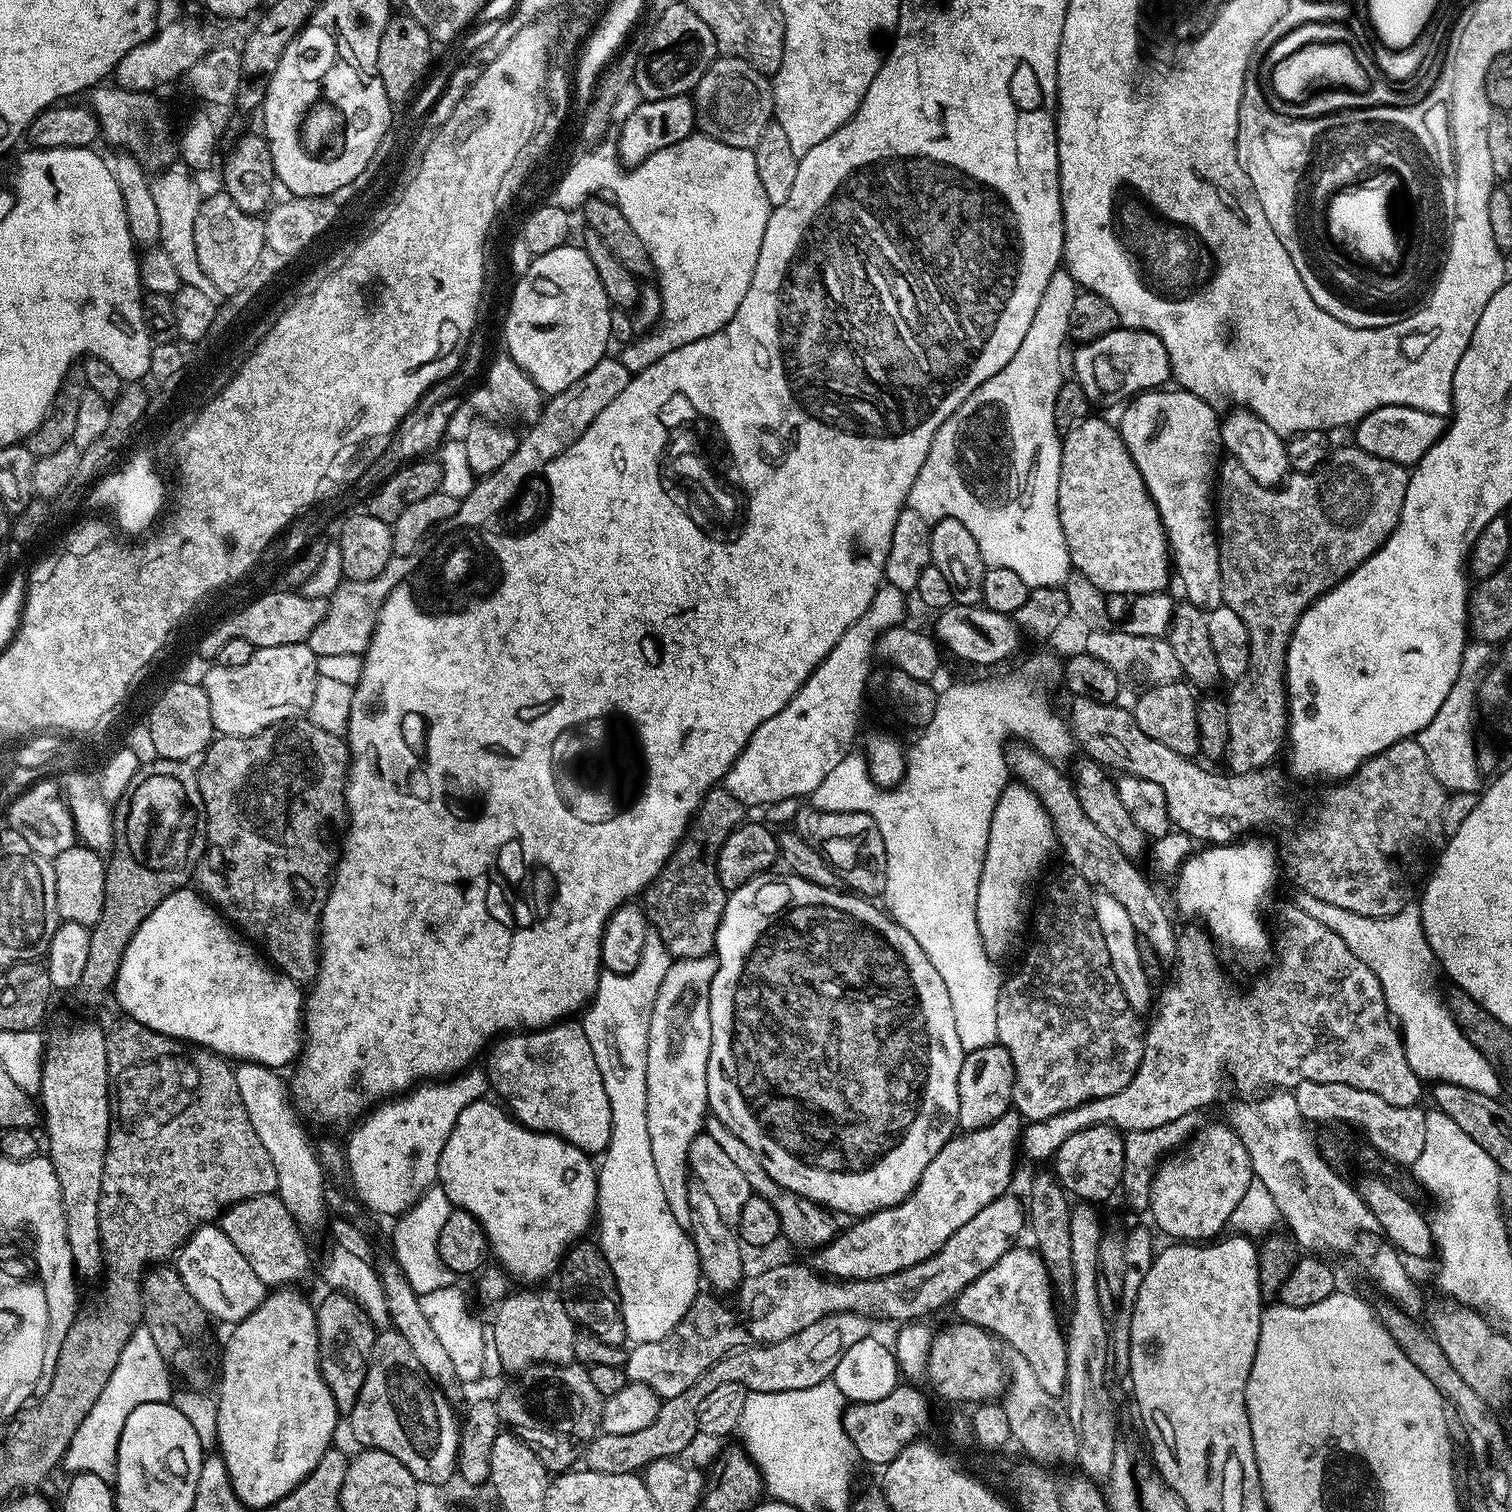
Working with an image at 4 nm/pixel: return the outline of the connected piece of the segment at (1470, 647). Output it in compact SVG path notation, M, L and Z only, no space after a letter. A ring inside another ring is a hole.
M1469 642L1464 646L1462 666L1458 670L1458 678L1454 678L1454 686L1450 686L1450 694L1446 694L1446 702L1438 709L1438 714L1429 724L1417 732L1414 739L1422 746L1422 754L1426 754L1426 762L1430 762L1430 770L1434 778L1449 793L1474 792L1482 788L1482 773L1476 765L1477 741L1472 741L1472 707L1478 704L1478 689L1486 671L1488 659L1493 649L1483 642Z

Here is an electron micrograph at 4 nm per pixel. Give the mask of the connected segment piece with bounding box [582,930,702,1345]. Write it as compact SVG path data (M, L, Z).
M650 930L646 934L642 962L638 962L630 974L601 971L596 993L583 1013L585 1016L582 1016L584 1033L590 1041L590 1050L594 1050L594 1062L598 1062L602 1086L606 1086L606 1098L610 1098L612 1111L610 1146L602 1154L601 1160L604 1161L599 1161L596 1177L598 1228L600 1224L598 1243L616 1279L626 1337L632 1340L633 1345L666 1338L666 1334L670 1334L670 1330L682 1322L686 1310L690 1310L702 1292L700 1261L696 1259L691 1235L682 1226L678 1226L678 1218L670 1214L670 1206L666 1206L666 1194L658 1183L658 1173L654 1171L654 1154L650 1154L650 1126L646 1118L646 1050L650 1038L650 1018L654 1010L654 998L658 998L658 986L662 986L662 978L666 978L666 970L670 970L673 959L660 935Z

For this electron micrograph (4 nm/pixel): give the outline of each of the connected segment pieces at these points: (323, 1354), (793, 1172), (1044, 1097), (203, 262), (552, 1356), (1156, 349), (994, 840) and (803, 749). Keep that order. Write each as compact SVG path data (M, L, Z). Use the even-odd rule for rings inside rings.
M329 1291L327 1295L321 1298L320 1304L318 1300L315 1305L320 1373L326 1386L330 1386L330 1394L336 1403L337 1413L348 1414L351 1413L354 1402L362 1390L362 1382L366 1378L366 1370L370 1362L370 1354L374 1350L378 1328L370 1322L370 1318L366 1318L366 1310L362 1310L362 1306L358 1306L358 1302L354 1302L354 1298L347 1296L345 1292Z
M791 874L772 875L755 876L741 888L731 889L716 931L716 973L710 986L710 1062L706 1066L708 1107L715 1119L734 1130L758 1154L758 1162L762 1162L766 1174L778 1186L820 1204L833 1214L863 1218L907 1198L934 1154L957 1135L956 1123L962 1120L958 1074L966 1053L962 1042L958 1042L954 1006L942 974L934 970L930 958L926 958L926 950L914 942L914 934L898 926L887 911L876 909L871 899L848 890L814 886L814 882Z
M1064 870L1064 873L1061 874L1060 877L1057 878L1056 881L1053 882L1052 885L1049 886L1048 889L1044 892L1044 901L1040 904L1040 909L1035 909L1034 912L1034 923L1030 928L1030 936L1032 932L1032 945L1028 948L1028 953L1024 956L1024 961L1020 964L1020 969L1017 970L1016 973L1013 974L1012 977L1005 979L1003 983L1000 985L1000 993L998 994L998 1018L996 1021L998 1022L998 1034L996 1035L997 1041L1002 1047L1010 1054L1010 1058L1012 1059L1012 1065L1014 1066L1014 1090L1012 1091L1012 1108L1015 1111L1019 1112L1021 1117L1025 1121L1031 1122L1034 1120L1045 1120L1046 1118L1054 1118L1054 1114L1062 1114L1066 1110L1070 1110L1074 1106L1078 1106L1079 1104L1089 1104L1092 1100L1097 1100L1098 1098L1106 1098L1110 1094L1118 1094L1118 1090L1122 1090L1128 1083L1132 1081L1134 1078L1134 1074L1138 1070L1138 1066L1142 1062L1142 1054L1144 1053L1144 1033L1146 1031L1145 1025L1142 1023L1141 1013L1138 1013L1133 1010L1130 1006L1130 1002L1126 1002L1126 994L1122 994L1122 986L1118 986L1118 978L1114 974L1114 966L1110 966L1110 954L1106 951L1106 942L1102 938L1102 930L1098 926L1098 918L1094 918L1094 902L1092 901L1092 897L1094 895L1094 889L1091 884L1086 882L1086 878L1082 878L1082 874L1078 874L1077 872L1071 870Z
M217 190L212 197L205 199L198 210L198 218L194 218L194 254L198 258L198 266L206 274L206 278L214 282L214 285L223 294L234 293L244 283L249 274L257 271L259 255L264 246L264 220L249 214L246 210L238 210L234 206L234 198L230 198L227 192Z
M524 1286L519 1290L521 1292L513 1291L511 1294L504 1297L503 1300L499 1301L495 1305L496 1308L496 1317L492 1320L492 1332L490 1328L490 1344L494 1349L496 1347L496 1356L500 1359L500 1364L505 1368L506 1371L512 1372L508 1374L519 1374L521 1372L525 1372L532 1364L571 1364L574 1361L574 1338L576 1337L576 1333L578 1331L578 1325L576 1325L572 1319L570 1318L570 1314L566 1310L566 1306L564 1305L564 1299L560 1297L559 1291L553 1290L552 1292L548 1288L544 1288L548 1286Z
M1117 326L1087 341L1076 352L1074 380L1093 405L1119 405L1137 392L1163 389L1171 376L1172 359L1168 357L1164 341L1152 332L1138 328Z
M1009 782L1008 785L1002 790L1002 794L998 798L998 806L994 806L994 814L990 818L990 834L988 835L988 841L986 842L986 858L984 859L984 865L982 866L982 878L978 882L978 906L976 907L976 913L978 914L978 934L982 934L982 946L986 950L986 954L993 958L1001 958L1012 947L1016 944L1016 939L1020 935L1025 935L1026 925L1030 920L1030 908L1028 912L1028 891L1032 888L1032 883L1040 876L1040 871L1048 864L1048 859L1052 856L1052 851L1055 853L1057 851L1058 845L1056 842L1056 831L1054 826L1050 822L1048 815L1044 813L1044 807L1036 801L1036 797L1024 787L1023 784L1019 782Z
M881 583L874 595L868 601L866 610L860 613L858 619L852 621L850 630L838 638L834 650L826 654L826 658L806 678L806 682L794 694L788 705L774 718L766 718L758 730L746 742L746 746L738 754L738 758L730 766L730 770L724 775L722 787L738 802L745 806L751 804L776 804L779 800L792 800L795 796L811 797L814 790L818 790L818 785L842 758L846 758L852 751L852 743L856 740L856 727L860 724L860 703L864 700L864 687L867 689L870 684L870 667L868 663L874 660L876 651L876 640L891 628L903 625L904 620L904 600L906 594L898 590L893 584Z

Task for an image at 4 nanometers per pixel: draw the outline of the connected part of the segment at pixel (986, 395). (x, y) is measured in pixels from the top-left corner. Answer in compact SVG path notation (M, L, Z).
M1057 274L1050 278L1048 289L1042 294L1042 298L1038 302L1038 310L1026 330L1022 346L1018 346L1014 356L1006 362L1006 366L1002 370L998 370L998 374L994 374L989 380L980 383L970 394L970 398L966 398L966 402L957 404L955 412L949 412L946 422L942 422L942 426L938 426L938 430L932 439L930 450L926 454L926 462L919 474L916 475L916 481L912 483L912 488L908 491L906 501L907 507L909 509L912 507L922 519L928 520L927 522L944 520L948 516L958 522L962 522L962 526L966 526L966 530L970 530L970 534L974 534L974 542L978 542L978 550L980 551L983 563L993 568L1006 566L1006 570L1014 570L1014 574L1018 574L1022 578L1022 582L1026 582L1028 589L1036 587L1061 587L1067 582L1069 574L1074 570L1072 559L1066 546L1064 531L1060 525L1060 511L1058 510L1058 482L1060 481L1062 436L1056 427L1054 402L1056 401L1057 394L1060 393L1062 383L1062 377L1060 377L1060 347L1064 344L1064 335L1067 337L1070 332L1072 307L1077 295L1078 285L1075 278L1070 274Z

